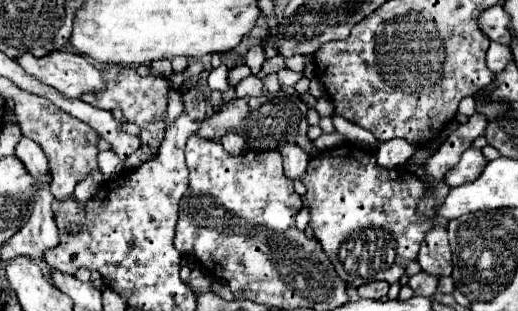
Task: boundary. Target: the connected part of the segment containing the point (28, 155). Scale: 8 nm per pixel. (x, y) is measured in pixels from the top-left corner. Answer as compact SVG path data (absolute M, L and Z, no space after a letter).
M22 136L20 142L16 144L16 156L22 160L22 164L28 168L28 172L34 178L40 178L42 174L46 174L46 170L48 170L46 154L42 152L42 148L38 144L34 144L34 140Z

